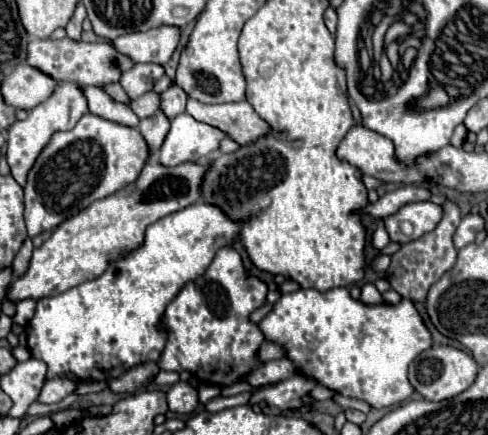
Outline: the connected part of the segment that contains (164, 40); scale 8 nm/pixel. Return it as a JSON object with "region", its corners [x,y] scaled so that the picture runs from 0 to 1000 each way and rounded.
{"region":[[[322,60],[301,74],[256,78],[232,92],[232,106],[277,143],[342,147],[367,101],[367,60]]]}

